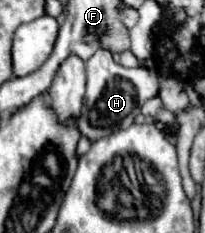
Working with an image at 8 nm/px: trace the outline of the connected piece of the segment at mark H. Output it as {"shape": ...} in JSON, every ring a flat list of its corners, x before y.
{"shape":[[107,49,95,51,95,55,91,55,91,59,87,61,87,93,79,115,81,135,95,141,119,129,127,129,133,123,135,115,139,113,141,103,145,99,157,97,157,93,159,93,159,81,155,71,149,71,147,67,127,69,113,61,111,51]]}

